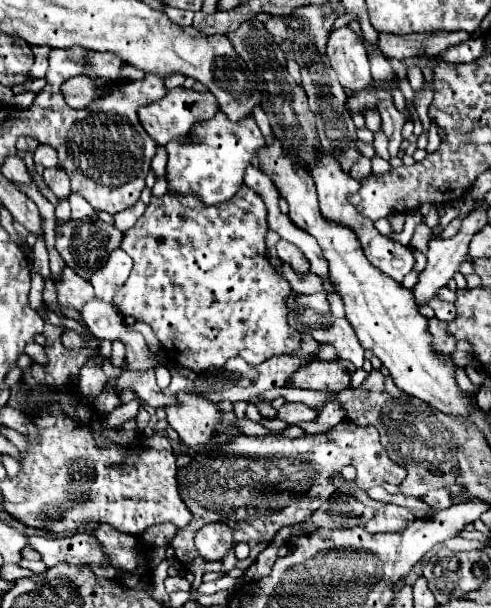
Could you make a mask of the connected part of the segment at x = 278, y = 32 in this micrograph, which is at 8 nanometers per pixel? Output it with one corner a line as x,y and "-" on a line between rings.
275,16
275,18
267,20
265,26
267,26
267,30
269,30
273,36
279,36
279,38
283,38
283,40
289,38
289,28
287,28
287,24
283,22
283,18
277,18
277,16

